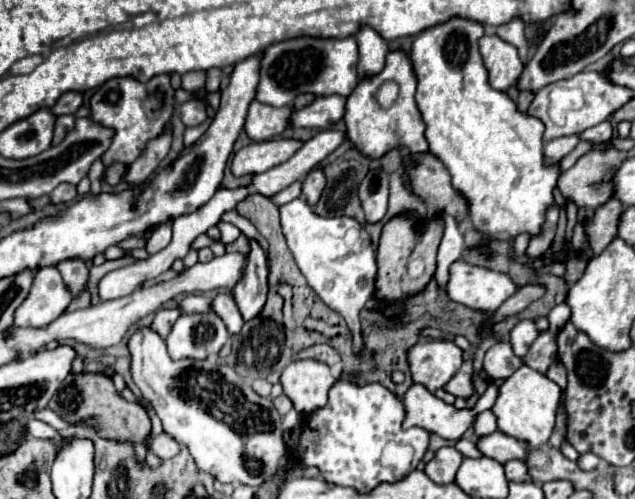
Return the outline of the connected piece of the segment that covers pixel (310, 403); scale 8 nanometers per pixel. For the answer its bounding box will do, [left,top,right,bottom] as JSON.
[281,359,335,419]

